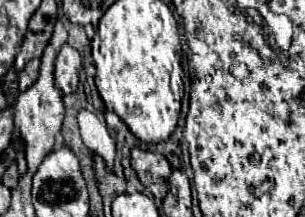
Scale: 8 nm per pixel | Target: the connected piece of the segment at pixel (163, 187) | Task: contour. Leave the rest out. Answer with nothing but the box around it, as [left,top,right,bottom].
[132,148,172,200]

